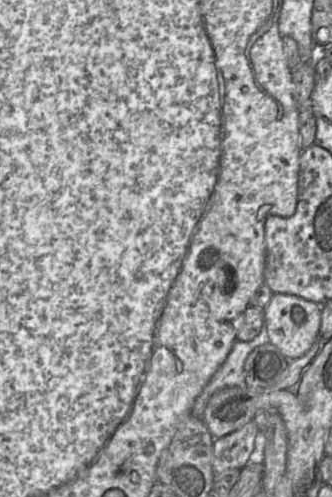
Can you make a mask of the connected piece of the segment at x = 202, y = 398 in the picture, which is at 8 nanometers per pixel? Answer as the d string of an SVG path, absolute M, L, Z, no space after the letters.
M265 320L260 333L253 340L236 340L224 363L212 376L201 394L196 398L191 413L195 417L202 419L209 399L217 391L226 387L246 386L244 365L247 357L255 348L268 343L270 343L270 339L265 326Z

